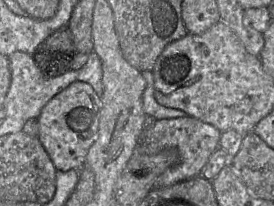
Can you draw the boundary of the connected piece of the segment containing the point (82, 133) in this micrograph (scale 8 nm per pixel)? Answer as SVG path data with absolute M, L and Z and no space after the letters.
M74 81L50 99L38 116L38 139L56 170L68 171L85 167L87 153L99 128L101 97L89 83Z

